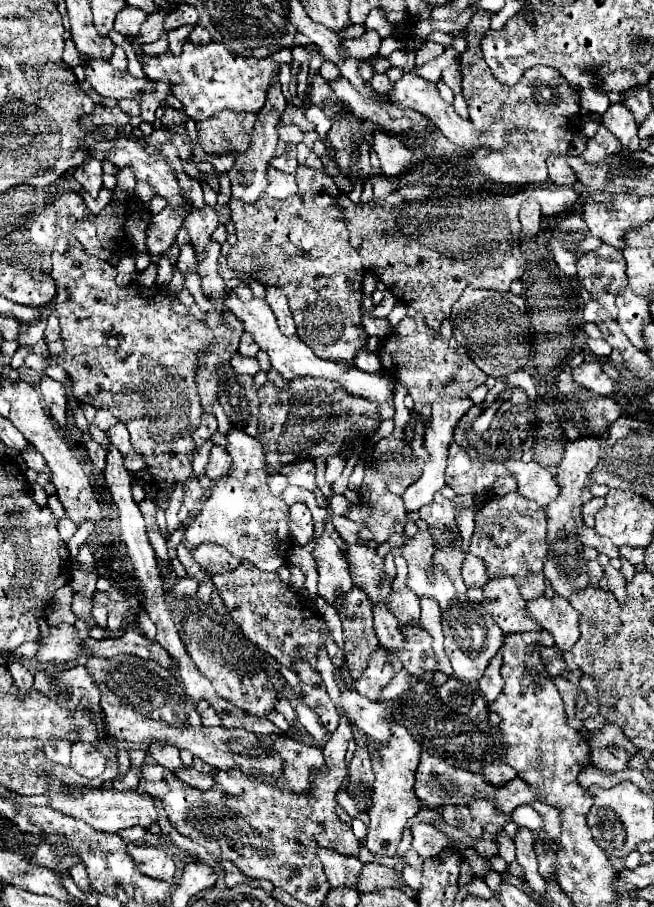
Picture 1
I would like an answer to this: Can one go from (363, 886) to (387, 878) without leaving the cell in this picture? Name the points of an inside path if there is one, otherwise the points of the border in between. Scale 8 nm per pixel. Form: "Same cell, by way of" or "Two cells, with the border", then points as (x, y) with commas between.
Same cell, by way of (375, 877)

